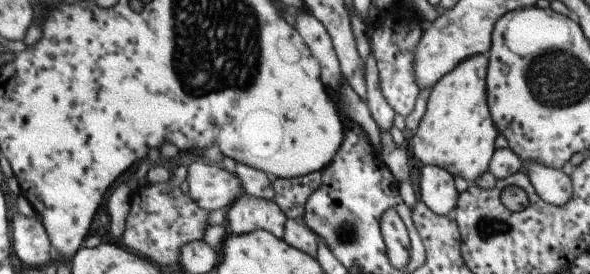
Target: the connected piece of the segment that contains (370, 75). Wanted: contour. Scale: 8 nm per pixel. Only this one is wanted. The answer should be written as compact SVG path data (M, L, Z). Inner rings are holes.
M368 54L363 61L363 71L366 88L366 106L372 120L376 123L378 130L390 130L392 126L392 118L394 118L394 110L384 98L382 98L382 90L380 90L380 82L378 82L378 72L376 68L376 60L372 54Z

